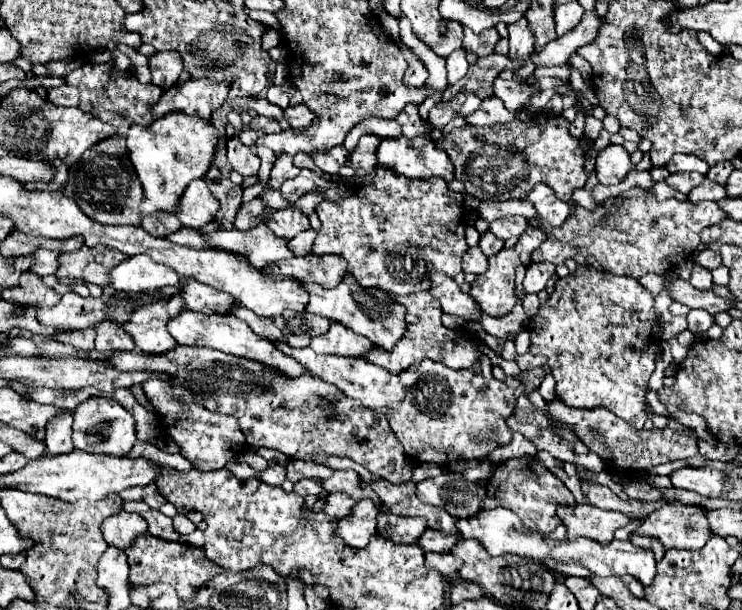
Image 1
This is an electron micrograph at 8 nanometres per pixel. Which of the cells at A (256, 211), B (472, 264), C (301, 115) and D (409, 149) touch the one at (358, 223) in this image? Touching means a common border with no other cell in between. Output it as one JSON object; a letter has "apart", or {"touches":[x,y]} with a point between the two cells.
{"A":"apart","B":{"touches":[462,259]},"C":"apart","D":{"touches":[410,178]}}

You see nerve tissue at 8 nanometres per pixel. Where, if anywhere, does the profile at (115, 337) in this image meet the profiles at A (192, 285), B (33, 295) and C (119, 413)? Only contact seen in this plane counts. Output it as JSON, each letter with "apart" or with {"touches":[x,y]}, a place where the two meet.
{"A":"apart","B":"apart","C":"apart"}

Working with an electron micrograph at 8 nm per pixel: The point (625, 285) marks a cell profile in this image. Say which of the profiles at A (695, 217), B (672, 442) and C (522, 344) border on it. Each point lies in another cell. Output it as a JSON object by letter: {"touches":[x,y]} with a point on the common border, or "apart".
{"A":{"touches":[620,275]},"B":{"touches":[603,408]},"C":{"touches":[530,338]}}

